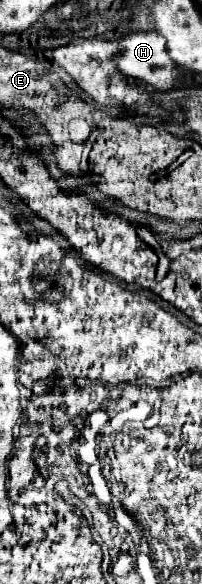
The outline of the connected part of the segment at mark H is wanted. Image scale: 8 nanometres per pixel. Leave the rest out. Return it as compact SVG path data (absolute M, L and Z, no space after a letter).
M129 32L129 34L123 34L119 38L113 40L117 46L121 46L123 50L117 52L111 62L121 70L121 74L125 76L133 76L133 78L139 78L147 84L151 84L155 90L159 92L165 92L173 86L177 86L177 78L181 76L181 70L175 66L175 62L167 56L167 48L165 48L165 40L159 38L159 34L155 32Z

